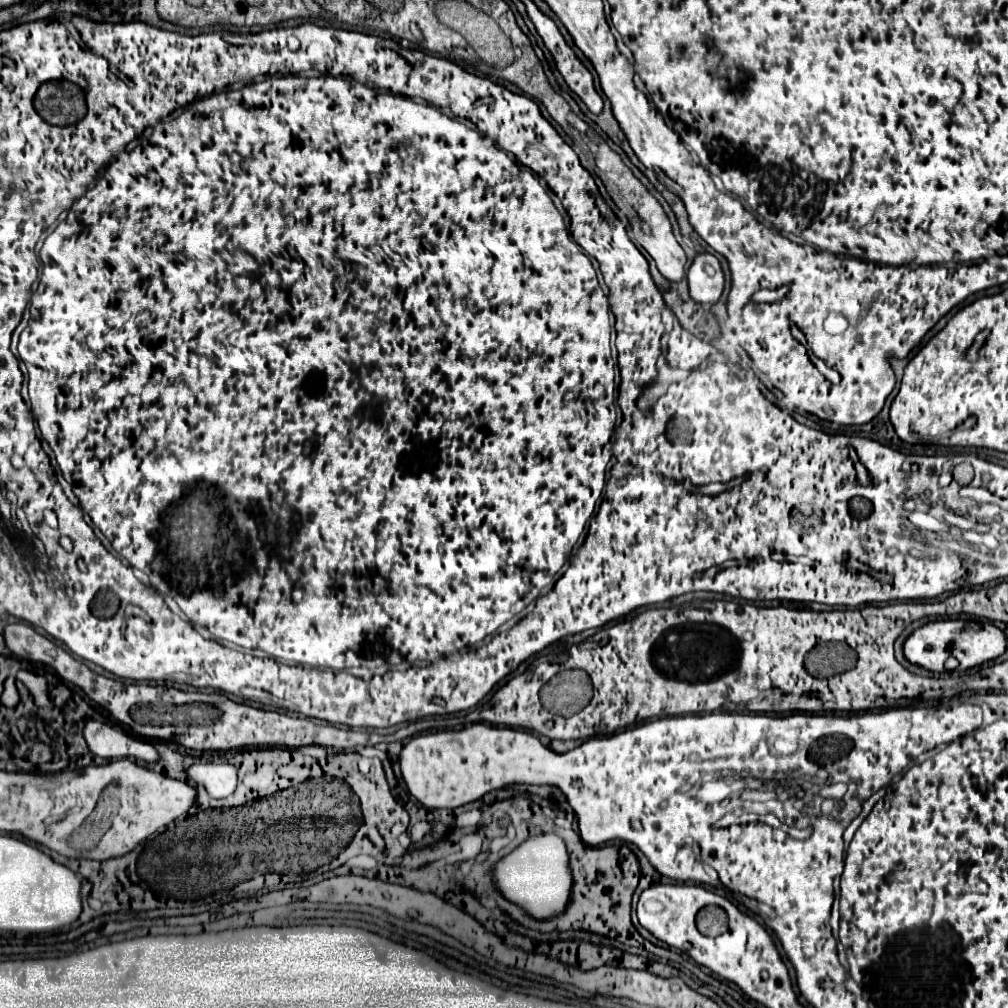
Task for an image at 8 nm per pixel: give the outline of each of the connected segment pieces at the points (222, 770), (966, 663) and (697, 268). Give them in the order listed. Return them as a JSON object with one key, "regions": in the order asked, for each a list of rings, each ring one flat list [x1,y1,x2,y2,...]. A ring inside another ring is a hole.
{"regions":[[[212,762,210,764,194,764,188,768,188,776,192,778,194,784,206,788,212,798,226,798,236,788,236,768,230,764,212,764]],[[936,620,914,630,904,642,904,658,910,664,926,668,930,672,942,672,948,656,954,656,959,662,958,670,965,672,982,662,998,658,1006,650,1006,636,992,624,978,620]],[[698,254,688,270,690,296,698,304,714,304,722,296,724,290,724,272,714,254],[706,266,714,268,714,276,706,274]]]}

